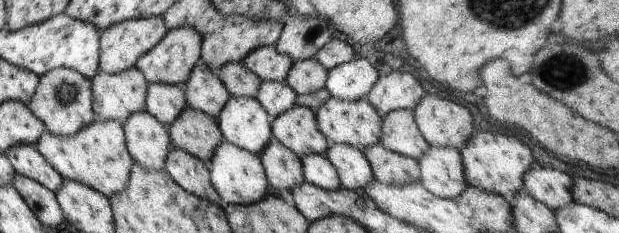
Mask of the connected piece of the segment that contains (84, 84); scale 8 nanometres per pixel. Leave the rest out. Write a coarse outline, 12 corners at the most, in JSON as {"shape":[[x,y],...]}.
{"shape":[[40,76],[28,108],[54,136],[96,120],[91,80]]}

